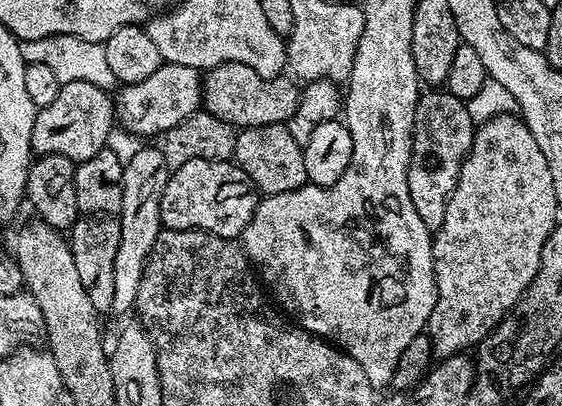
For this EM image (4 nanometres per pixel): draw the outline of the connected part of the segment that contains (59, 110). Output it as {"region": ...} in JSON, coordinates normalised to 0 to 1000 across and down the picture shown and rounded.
{"region":[[[162,200],[112,204],[105,219],[105,239],[98,239],[91,259],[71,266],[62,288],[62,308],[55,318],[55,357],[60,374],[66,382],[105,377],[133,404],[155,397],[155,387],[169,387],[169,377],[181,372],[196,350],[194,330],[201,323],[201,303],[205,313],[205,254],[194,232],[189,217],[162,209]]]}

